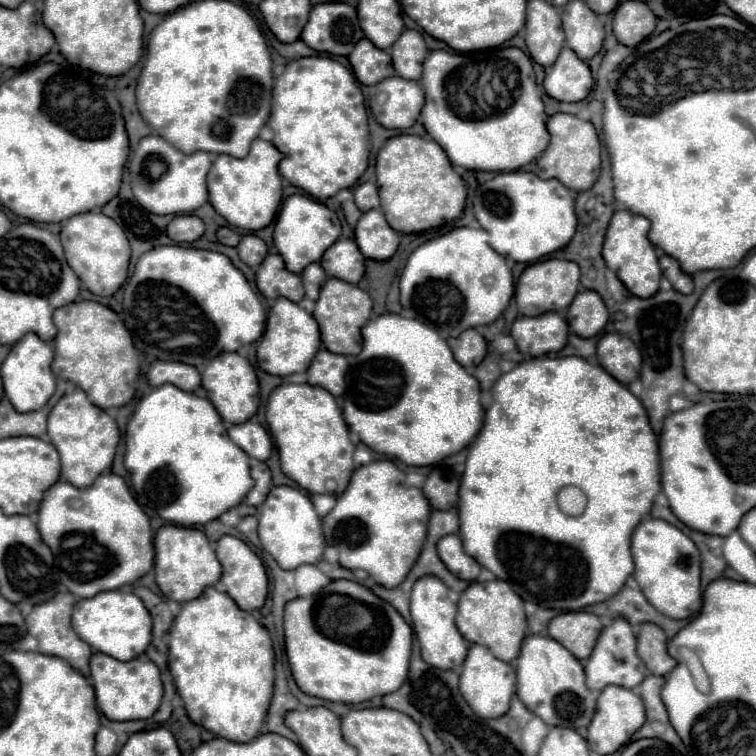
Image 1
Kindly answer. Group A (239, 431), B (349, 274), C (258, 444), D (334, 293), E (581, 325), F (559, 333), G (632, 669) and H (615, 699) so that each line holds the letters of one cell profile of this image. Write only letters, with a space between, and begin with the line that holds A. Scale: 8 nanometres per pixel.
A C
B
D
E
F
G
H

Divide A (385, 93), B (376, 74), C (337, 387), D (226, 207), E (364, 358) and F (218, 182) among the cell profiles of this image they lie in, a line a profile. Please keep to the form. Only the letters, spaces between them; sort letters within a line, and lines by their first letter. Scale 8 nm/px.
A
B
C
D F
E

